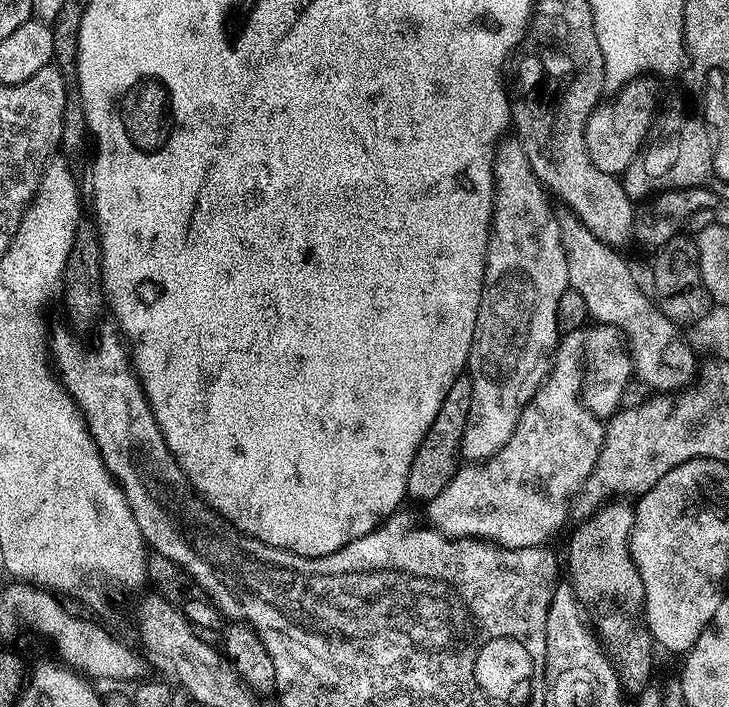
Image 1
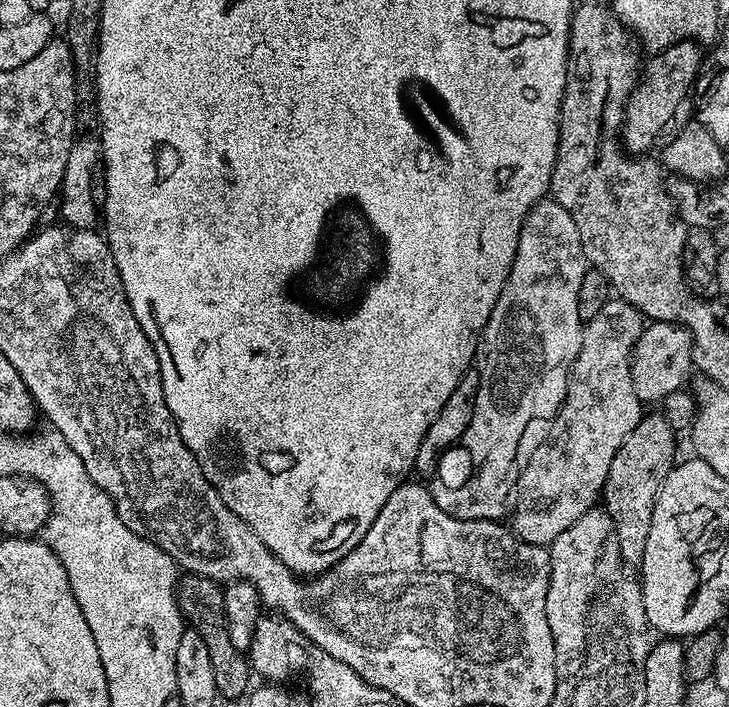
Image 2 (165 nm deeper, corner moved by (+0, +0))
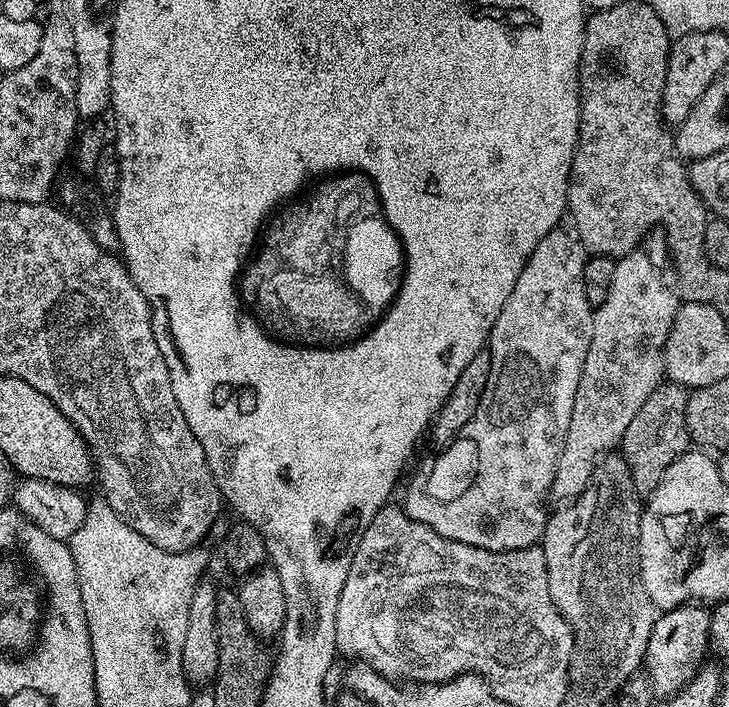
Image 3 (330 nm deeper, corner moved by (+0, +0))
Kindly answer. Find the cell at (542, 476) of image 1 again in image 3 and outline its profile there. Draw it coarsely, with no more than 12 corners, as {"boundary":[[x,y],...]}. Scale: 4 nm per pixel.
{"boundary":[[619,257],[551,495],[571,502],[665,379],[678,292]]}

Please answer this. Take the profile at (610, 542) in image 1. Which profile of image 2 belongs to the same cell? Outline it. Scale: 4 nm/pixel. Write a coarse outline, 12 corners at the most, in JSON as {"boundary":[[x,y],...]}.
{"boundary":[[659,411],[641,415],[602,507],[625,565],[644,561],[658,490],[678,460]]}

